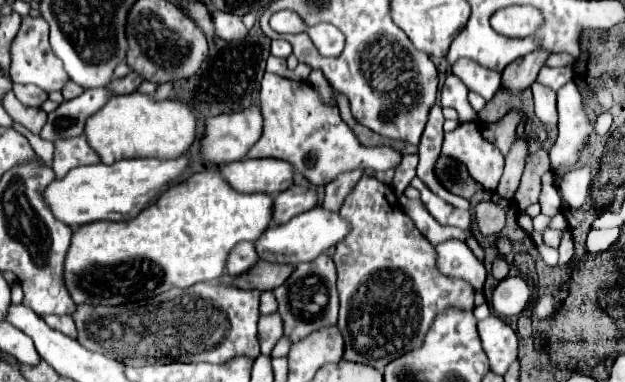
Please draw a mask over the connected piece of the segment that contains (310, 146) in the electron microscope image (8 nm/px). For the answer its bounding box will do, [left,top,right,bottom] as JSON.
[248,73,402,187]

